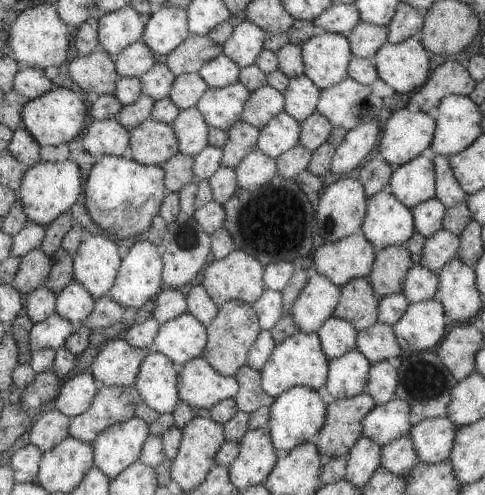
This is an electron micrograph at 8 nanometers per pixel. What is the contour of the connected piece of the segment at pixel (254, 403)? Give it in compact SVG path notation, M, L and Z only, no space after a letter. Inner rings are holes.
M244 365L233 377L238 389L231 399L237 411L250 413L259 407L269 408L274 398L261 390L259 371Z

